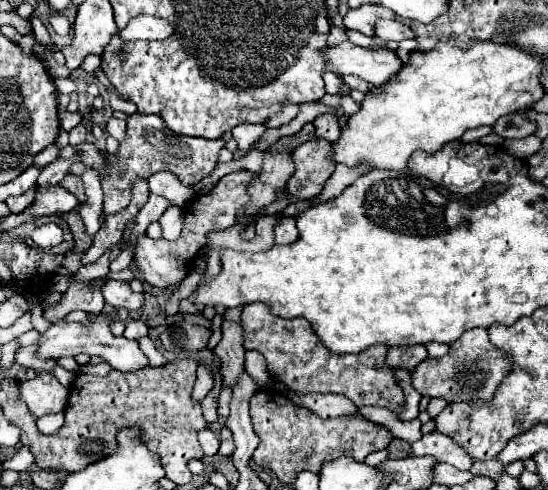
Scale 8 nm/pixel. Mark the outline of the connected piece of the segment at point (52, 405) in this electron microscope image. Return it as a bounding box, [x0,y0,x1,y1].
[20,372,68,418]

